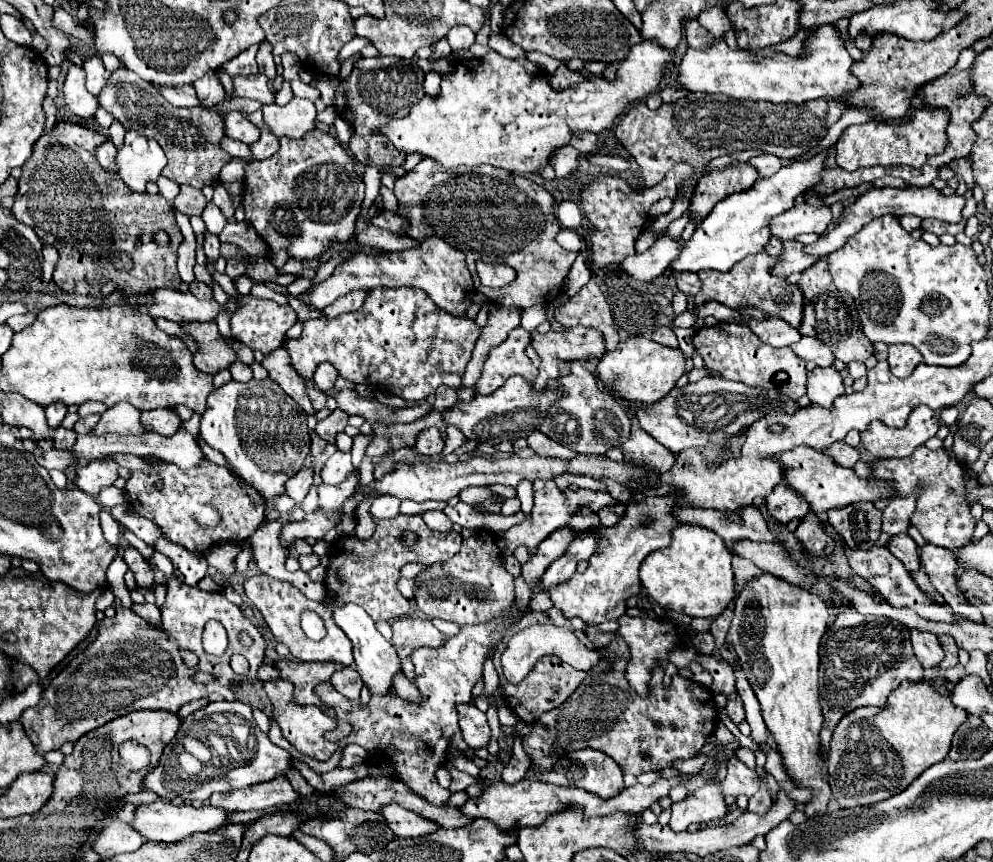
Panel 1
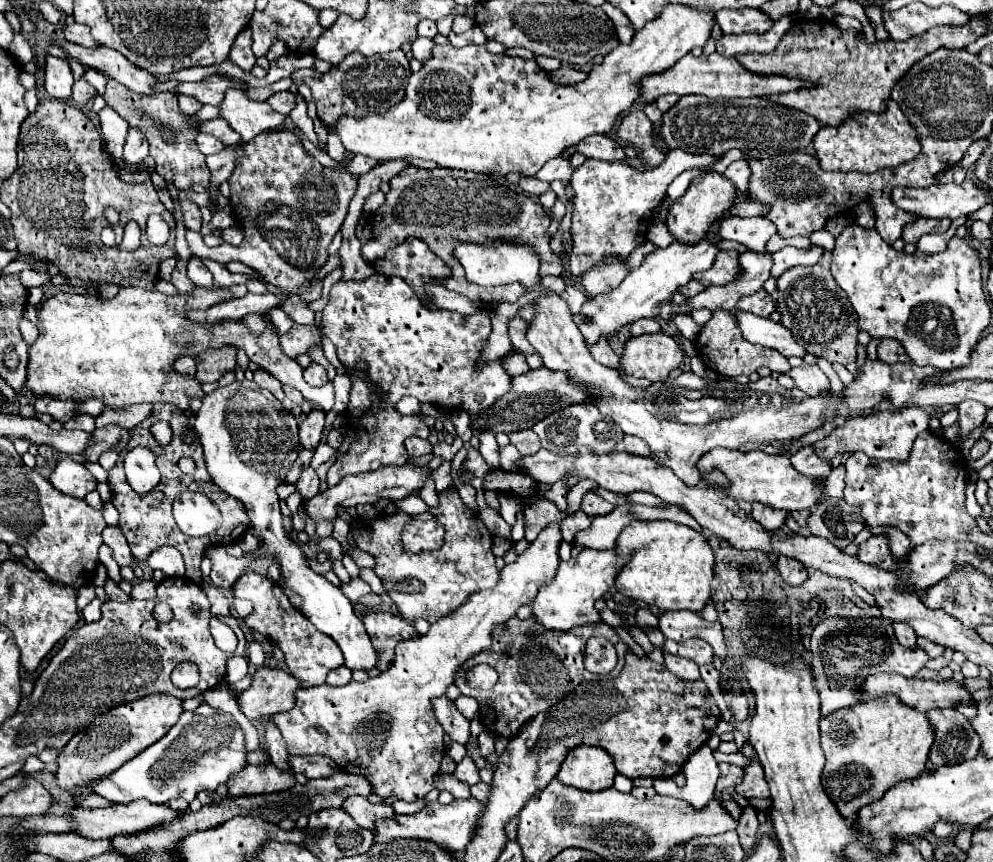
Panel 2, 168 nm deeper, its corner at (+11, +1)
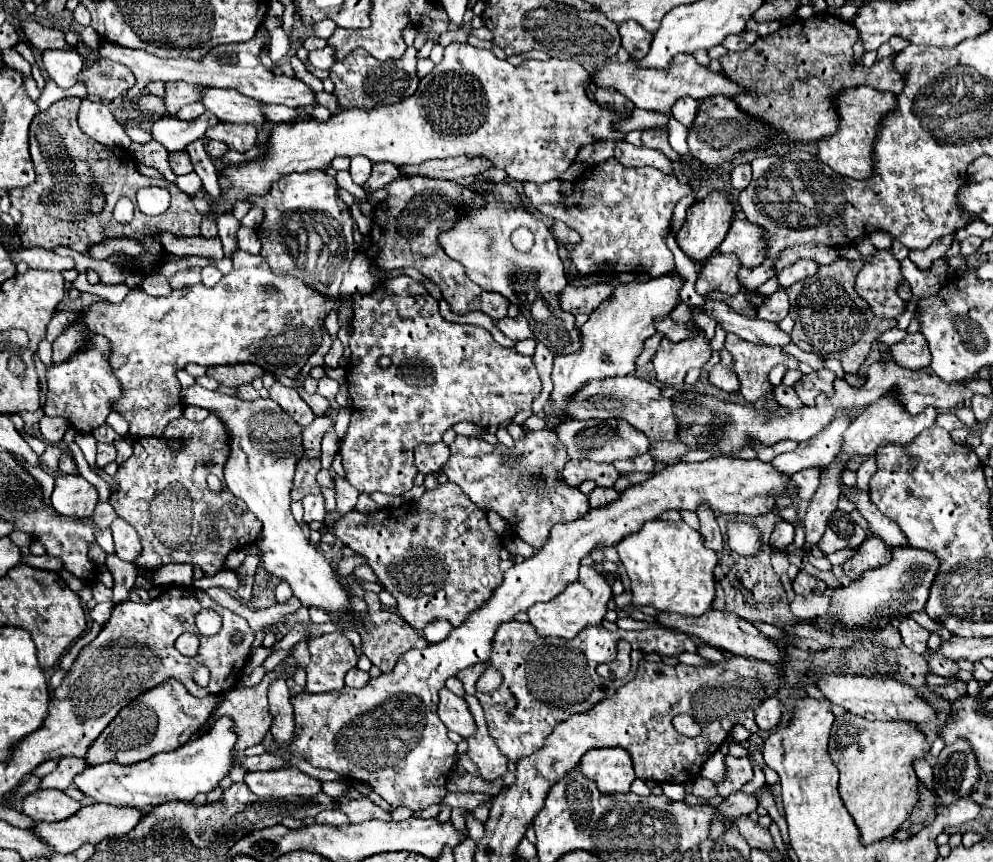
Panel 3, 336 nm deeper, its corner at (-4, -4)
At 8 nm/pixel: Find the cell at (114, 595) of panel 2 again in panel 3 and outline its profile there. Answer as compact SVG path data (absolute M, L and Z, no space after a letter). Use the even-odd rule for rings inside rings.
M116 555L106 557L106 567L114 577L114 603L120 601L128 601L130 591L134 589L134 581L138 575L138 569L134 563L124 563L122 559L118 559Z

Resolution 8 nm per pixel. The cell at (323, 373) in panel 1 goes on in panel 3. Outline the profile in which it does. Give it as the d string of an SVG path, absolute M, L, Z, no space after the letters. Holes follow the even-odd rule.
M322 377L320 379L320 383L318 383L318 393L322 395L322 397L326 397L326 399L334 399L336 395L338 395L338 391L340 391L340 381L336 381L336 379L330 379L330 377Z

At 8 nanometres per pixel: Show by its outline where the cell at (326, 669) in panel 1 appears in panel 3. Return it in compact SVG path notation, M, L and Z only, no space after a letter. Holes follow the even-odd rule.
M266 673L264 679L252 689L236 685L232 691L228 691L228 695L224 695L224 703L216 709L218 715L232 715L236 731L240 731L240 743L236 743L236 751L244 751L250 745L262 743L272 725L272 713L266 695L272 679L278 679L278 673Z

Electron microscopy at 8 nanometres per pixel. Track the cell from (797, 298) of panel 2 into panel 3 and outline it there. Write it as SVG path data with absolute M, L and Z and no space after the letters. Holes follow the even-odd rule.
M836 259L834 263L820 267L812 279L802 279L788 287L790 317L794 319L792 341L802 351L812 351L826 359L838 359L846 373L856 373L868 359L872 341L886 329L894 327L894 321L876 319L868 303L856 293L854 279L860 263L860 259Z

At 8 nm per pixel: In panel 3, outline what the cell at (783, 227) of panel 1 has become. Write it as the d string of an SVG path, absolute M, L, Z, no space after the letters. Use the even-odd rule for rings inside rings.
M734 219L726 239L720 243L720 251L738 255L742 267L758 267L764 263L768 253L766 231L748 219Z

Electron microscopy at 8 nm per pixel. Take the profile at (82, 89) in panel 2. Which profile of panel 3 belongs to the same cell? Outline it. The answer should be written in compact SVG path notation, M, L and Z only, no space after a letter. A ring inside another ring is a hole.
M82 99L78 123L84 133L88 133L98 143L104 143L108 147L118 145L128 149L132 139L126 135L124 127L114 119L110 109L104 103L94 103L90 99Z

